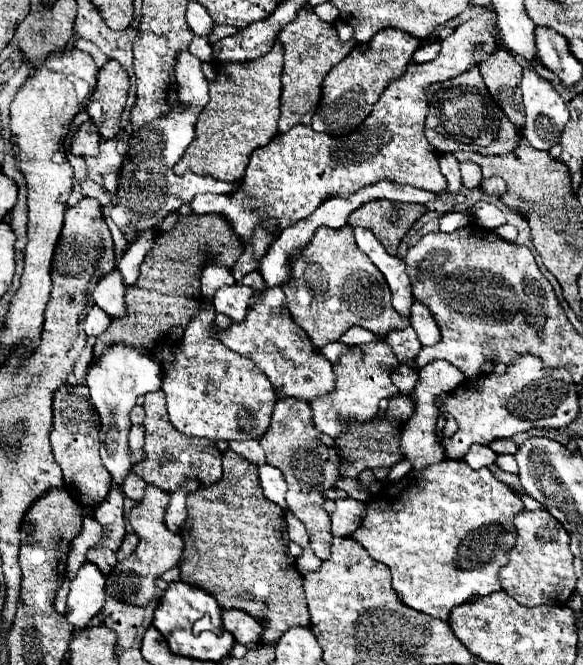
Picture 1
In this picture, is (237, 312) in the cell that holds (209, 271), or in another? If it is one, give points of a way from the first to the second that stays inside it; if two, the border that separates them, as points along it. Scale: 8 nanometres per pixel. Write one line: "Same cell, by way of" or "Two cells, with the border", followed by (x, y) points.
Two cells, with the border (214, 304), (214, 296), (216, 295), (216, 292), (219, 289), (222, 289), (222, 286), (233, 286), (237, 283)

